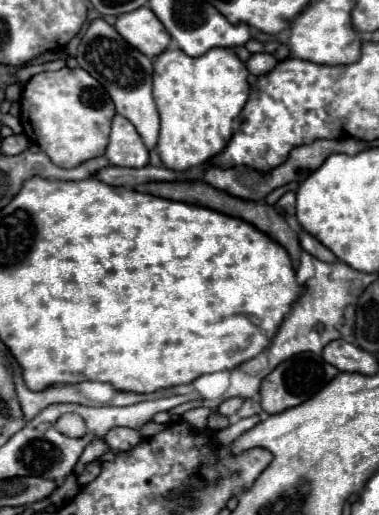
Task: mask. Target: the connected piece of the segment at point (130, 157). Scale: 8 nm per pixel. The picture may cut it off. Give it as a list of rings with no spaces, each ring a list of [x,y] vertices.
[[[116,115],[112,119],[112,133],[110,133],[110,145],[106,149],[106,157],[110,159],[112,165],[120,165],[120,167],[148,165],[146,145],[142,143],[134,125],[122,115]]]

